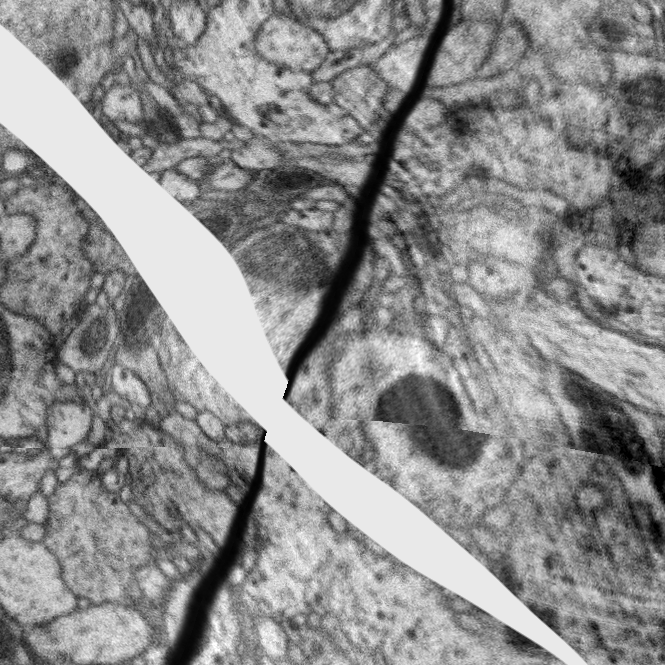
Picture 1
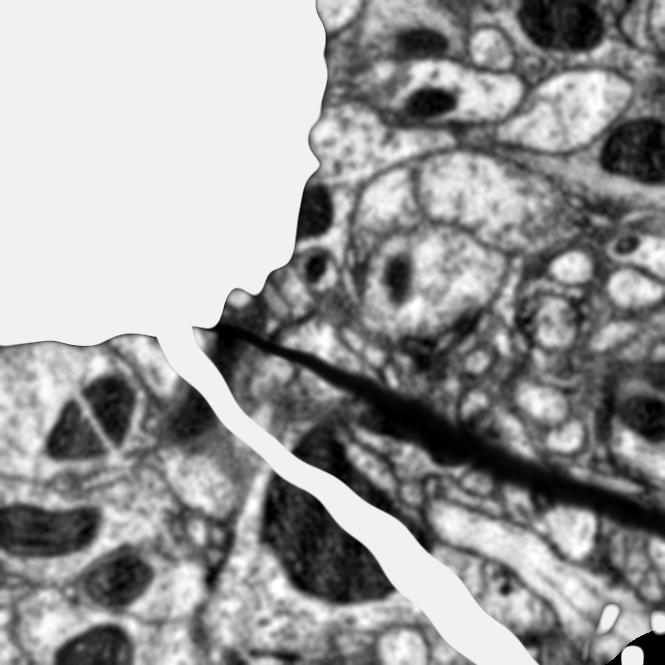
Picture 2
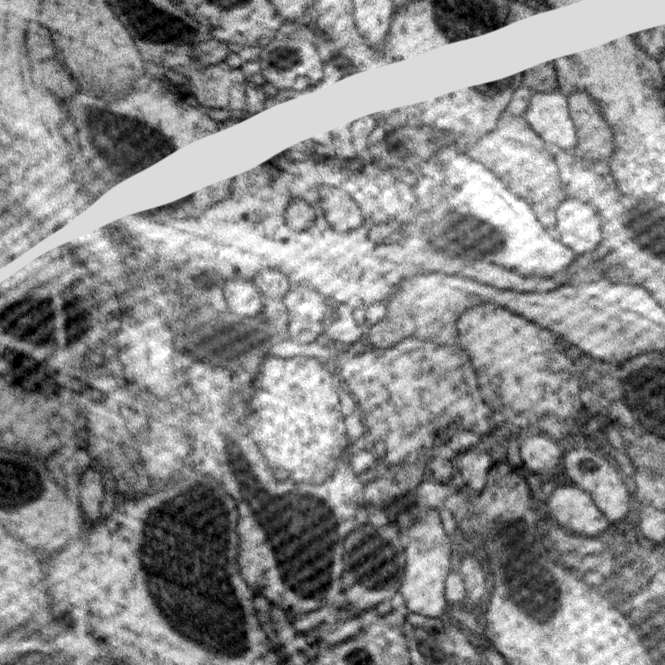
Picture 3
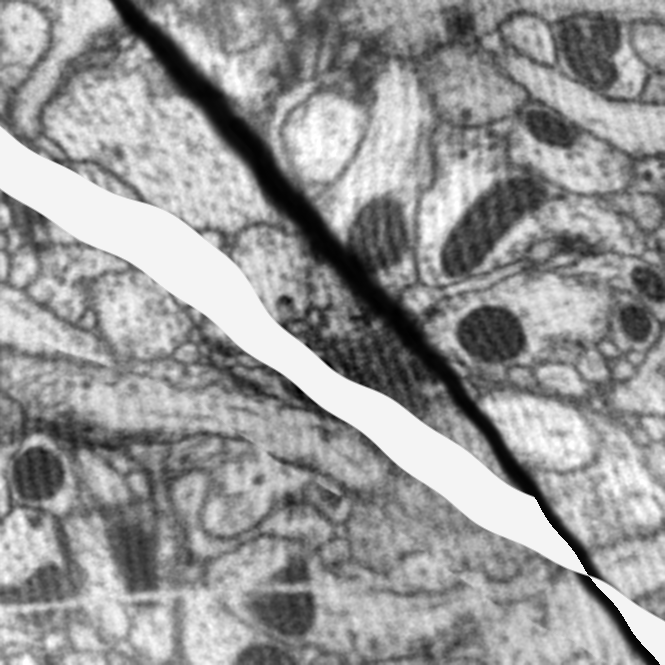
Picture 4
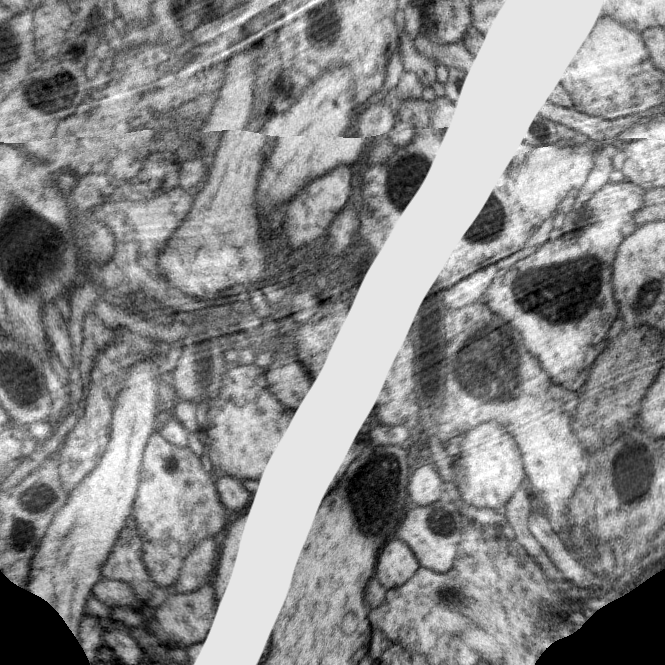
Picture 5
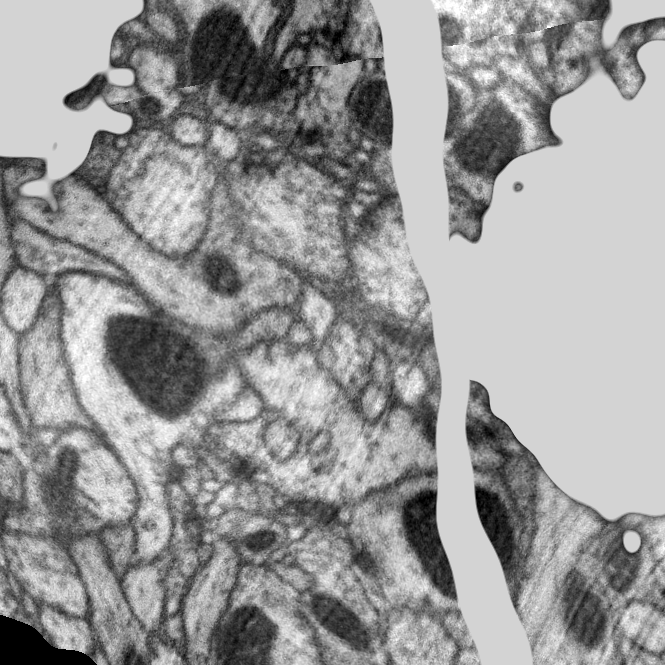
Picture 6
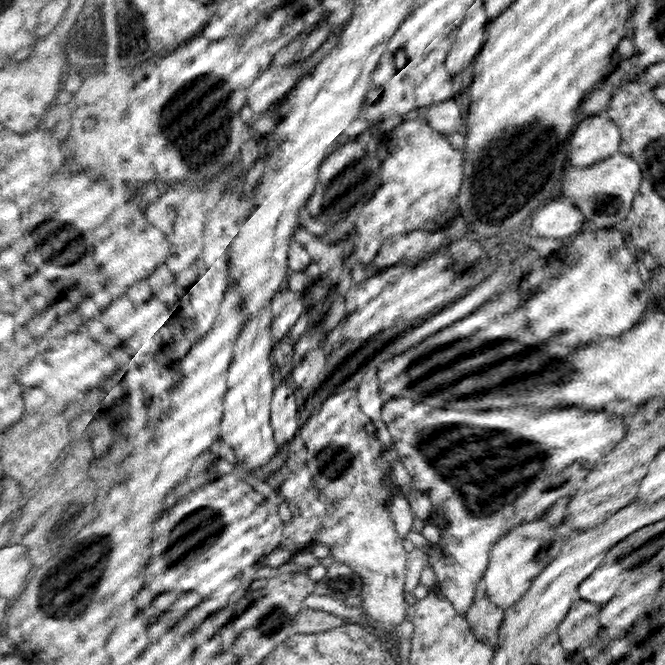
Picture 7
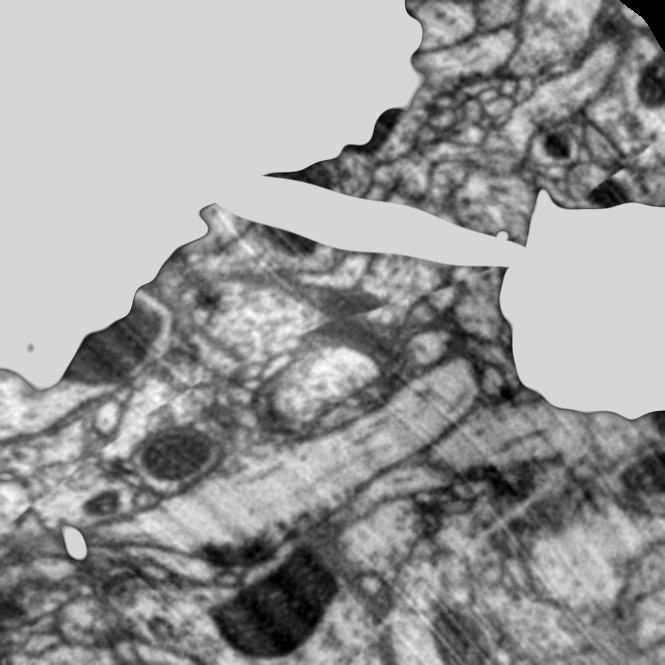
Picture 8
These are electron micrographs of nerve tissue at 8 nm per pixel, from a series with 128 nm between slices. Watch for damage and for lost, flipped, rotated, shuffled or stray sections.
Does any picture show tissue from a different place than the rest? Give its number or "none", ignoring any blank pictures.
1

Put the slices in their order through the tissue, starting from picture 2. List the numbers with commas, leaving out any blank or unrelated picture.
2, 3, 6, 8, 7, 5, 4

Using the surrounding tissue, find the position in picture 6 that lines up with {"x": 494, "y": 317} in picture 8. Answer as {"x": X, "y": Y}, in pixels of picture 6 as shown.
{"x": 409, "y": 456}

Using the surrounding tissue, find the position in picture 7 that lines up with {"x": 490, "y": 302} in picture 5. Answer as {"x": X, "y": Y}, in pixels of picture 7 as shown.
{"x": 400, "y": 406}

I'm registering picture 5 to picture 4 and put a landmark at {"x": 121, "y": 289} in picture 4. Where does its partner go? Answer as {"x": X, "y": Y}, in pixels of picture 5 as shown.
{"x": 182, "y": 530}

